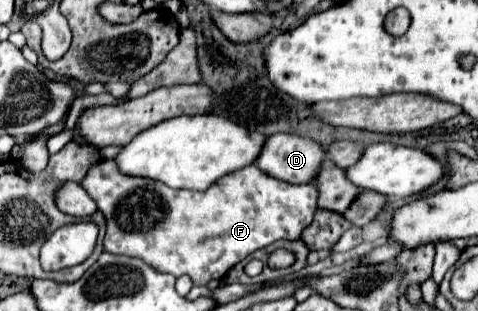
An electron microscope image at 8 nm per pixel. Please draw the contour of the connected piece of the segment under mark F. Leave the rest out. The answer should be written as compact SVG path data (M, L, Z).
M109 159L93 163L81 181L81 187L107 217L107 235L103 241L105 251L145 259L145 263L157 267L161 273L171 273L175 277L189 275L193 285L207 285L213 279L223 279L233 265L277 239L299 239L301 231L313 221L319 197L315 185L289 185L267 175L259 167L245 167L233 175L225 175L225 179L219 179L207 191L189 191L171 189L155 179L125 175L119 171L117 163Z

